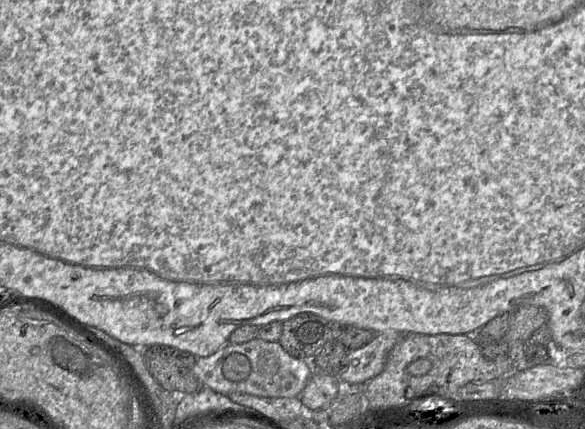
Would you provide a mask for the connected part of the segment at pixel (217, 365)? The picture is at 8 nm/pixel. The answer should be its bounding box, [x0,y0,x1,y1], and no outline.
[191,338,313,398]

